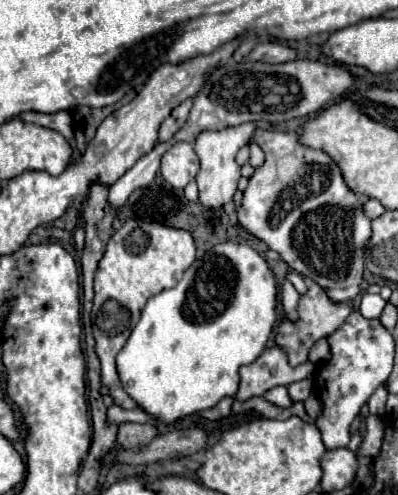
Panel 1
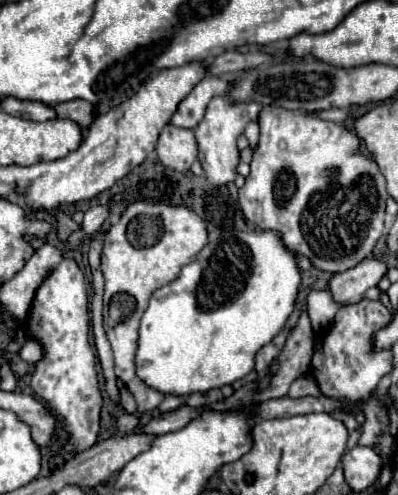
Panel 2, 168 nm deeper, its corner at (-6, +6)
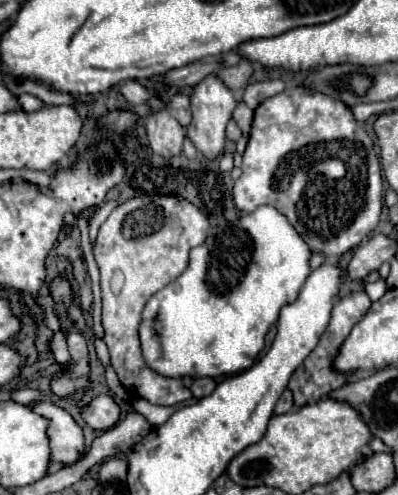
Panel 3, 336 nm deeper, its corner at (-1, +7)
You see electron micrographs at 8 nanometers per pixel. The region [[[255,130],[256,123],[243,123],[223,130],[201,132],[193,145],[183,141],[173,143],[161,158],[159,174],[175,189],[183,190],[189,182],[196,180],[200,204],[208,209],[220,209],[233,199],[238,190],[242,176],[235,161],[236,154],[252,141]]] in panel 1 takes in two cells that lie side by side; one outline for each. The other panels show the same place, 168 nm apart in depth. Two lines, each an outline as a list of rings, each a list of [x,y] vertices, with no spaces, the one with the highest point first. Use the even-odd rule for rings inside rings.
[[[243,123],[238,126],[223,128],[223,130],[199,133],[193,144],[193,149],[200,160],[199,173],[196,177],[200,204],[208,209],[220,209],[233,199],[238,190],[238,182],[242,178],[241,168],[235,161],[236,154],[239,149],[252,141],[255,130],[256,123]]]
[[[180,141],[164,152],[159,174],[172,188],[183,190],[189,182],[196,180],[199,168],[200,160],[193,145]]]

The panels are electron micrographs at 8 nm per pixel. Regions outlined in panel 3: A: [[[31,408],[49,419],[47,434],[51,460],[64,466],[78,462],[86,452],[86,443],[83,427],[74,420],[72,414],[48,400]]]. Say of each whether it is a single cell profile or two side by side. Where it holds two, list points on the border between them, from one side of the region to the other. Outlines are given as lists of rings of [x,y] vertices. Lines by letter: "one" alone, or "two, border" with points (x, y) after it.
A: one

